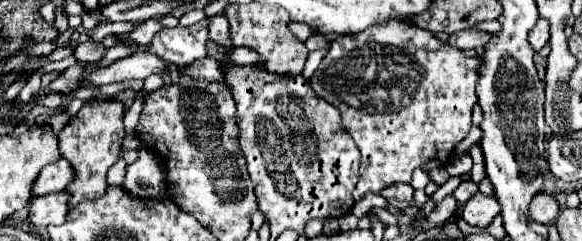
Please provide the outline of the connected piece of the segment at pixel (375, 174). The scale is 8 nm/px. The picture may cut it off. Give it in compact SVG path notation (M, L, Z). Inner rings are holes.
M387 22L383 26L371 26L359 34L349 34L343 36L343 46L333 44L327 52L327 76L313 76L311 78L311 88L315 90L315 94L319 98L325 98L329 104L337 106L341 112L341 122L345 126L345 132L353 138L355 146L361 152L361 168L359 168L359 184L353 190L353 200L359 202L367 192L373 194L381 194L387 186L391 184L399 184L399 182L411 182L411 174L415 168L423 168L425 172L429 172L435 166L441 166L449 160L453 148L457 142L461 142L469 128L471 128L471 108L477 104L477 94L475 94L475 86L479 80L479 68L481 68L481 58L467 58L461 50L457 50L455 46L449 46L447 42L441 42L439 38L435 38L429 30L423 30L415 24L407 24L407 22Z

